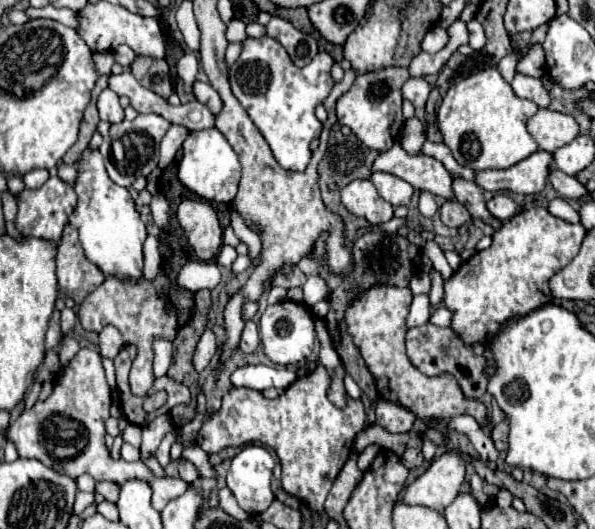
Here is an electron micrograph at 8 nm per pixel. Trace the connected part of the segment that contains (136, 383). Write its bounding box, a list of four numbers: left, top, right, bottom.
[78,268,178,396]

